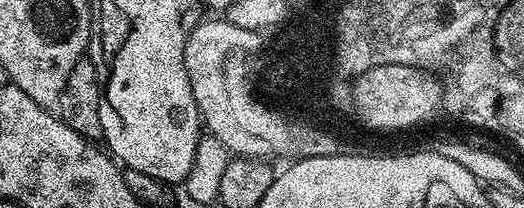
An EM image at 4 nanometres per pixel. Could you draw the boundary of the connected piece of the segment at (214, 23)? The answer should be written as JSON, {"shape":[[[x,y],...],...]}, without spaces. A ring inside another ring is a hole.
{"shape":[[[224,17],[206,18],[189,34],[185,46],[185,64],[187,75],[191,77],[191,89],[195,97],[195,105],[201,114],[204,130],[223,144],[234,156],[245,156],[249,159],[265,160],[265,151],[277,151],[277,147],[285,147],[285,123],[275,114],[275,107],[257,99],[257,91],[253,88],[253,58],[261,51],[261,38],[258,32],[239,28]]]}

